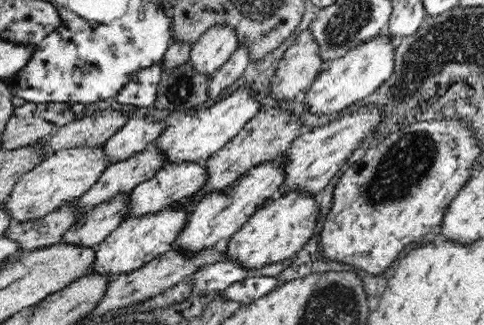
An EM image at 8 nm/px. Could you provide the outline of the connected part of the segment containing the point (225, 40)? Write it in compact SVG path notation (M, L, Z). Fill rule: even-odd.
M217 24L217 26L211 26L209 30L205 30L199 41L192 46L188 62L190 62L195 72L212 77L216 70L219 70L219 67L223 66L238 48L237 32L228 24Z

